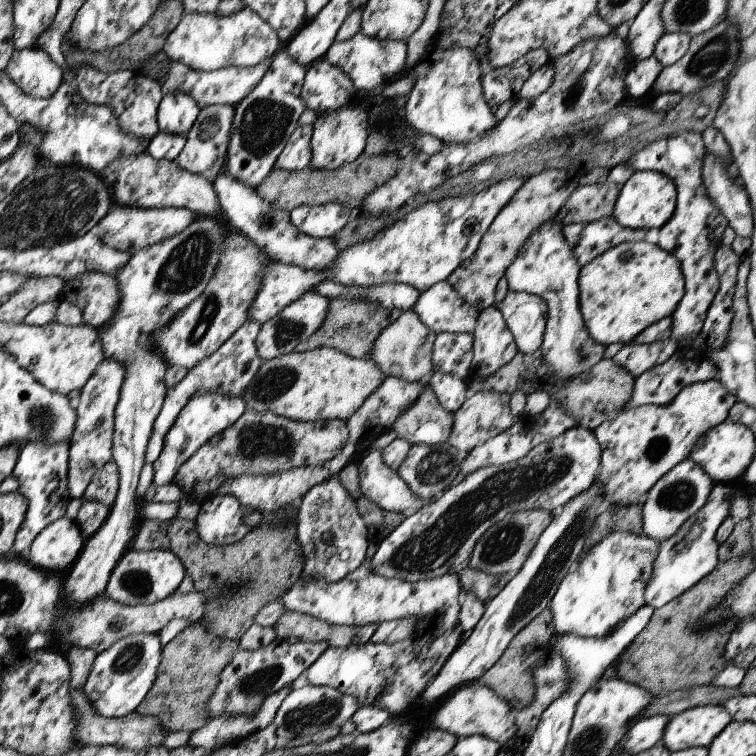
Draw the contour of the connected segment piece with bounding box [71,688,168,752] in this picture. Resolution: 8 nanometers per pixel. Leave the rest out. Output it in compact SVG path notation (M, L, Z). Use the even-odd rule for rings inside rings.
M71 688L72 701L75 704L76 713L79 716L79 744L83 747L94 746L101 747L104 745L114 745L118 748L127 748L140 752L152 746L162 745L163 739L168 735L168 730L162 728L160 720L156 716L141 715L136 712L131 715L124 716L121 719L104 718L96 712L96 708L92 706L92 702L88 700L88 696L83 690Z

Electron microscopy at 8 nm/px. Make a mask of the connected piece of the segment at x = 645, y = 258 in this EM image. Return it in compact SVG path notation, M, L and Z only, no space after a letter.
M644 240L616 245L598 258L594 258L590 264L580 269L578 286L580 288L580 312L584 318L586 330L598 344L603 344L605 347L614 342L628 344L640 332L644 332L645 328L652 326L662 318L671 317L686 294L685 278L680 261L660 246Z

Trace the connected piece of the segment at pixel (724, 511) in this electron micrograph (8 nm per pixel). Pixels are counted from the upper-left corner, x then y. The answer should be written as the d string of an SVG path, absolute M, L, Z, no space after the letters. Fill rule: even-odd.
M715 483L712 492L708 497L708 502L691 516L682 528L668 540L660 542L660 550L654 562L654 570L652 576L646 584L644 590L644 600L646 605L652 606L654 609L666 606L668 602L678 598L692 586L698 584L704 576L708 576L710 572L716 568L718 564L718 547L716 540L716 532L724 520L730 515L730 502L732 502L732 494L738 495L738 484Z

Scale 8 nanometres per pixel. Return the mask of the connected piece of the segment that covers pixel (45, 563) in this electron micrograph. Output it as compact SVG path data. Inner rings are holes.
M64 517L48 524L32 543L27 561L45 571L67 573L68 566L82 554L84 538L78 523Z

